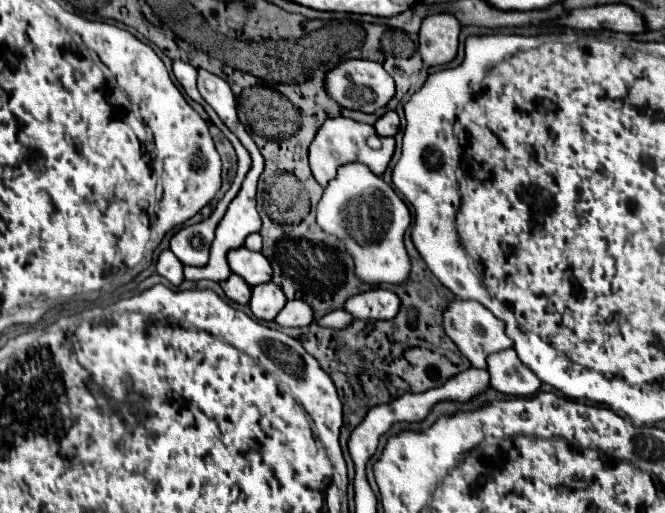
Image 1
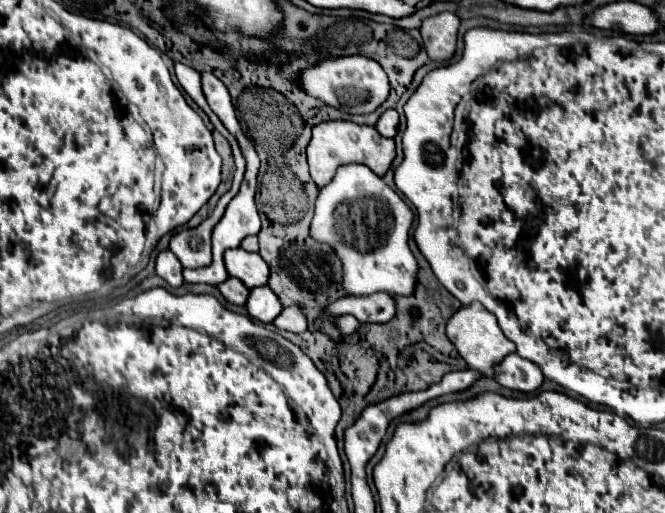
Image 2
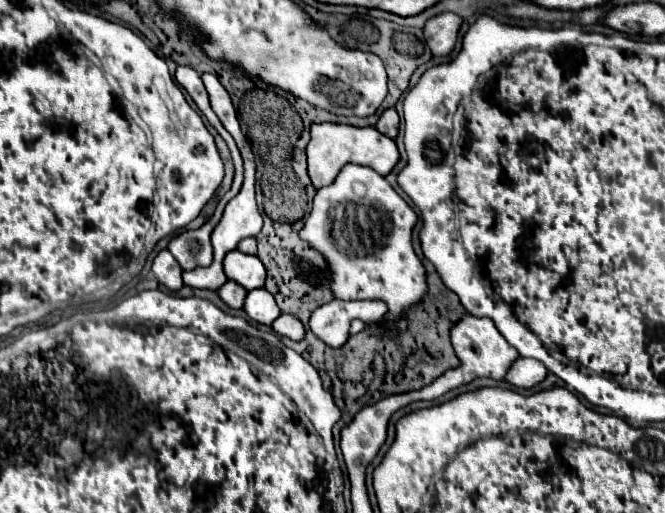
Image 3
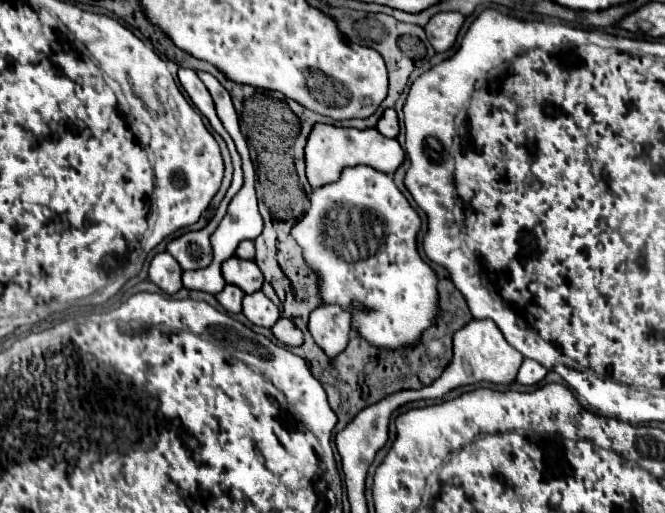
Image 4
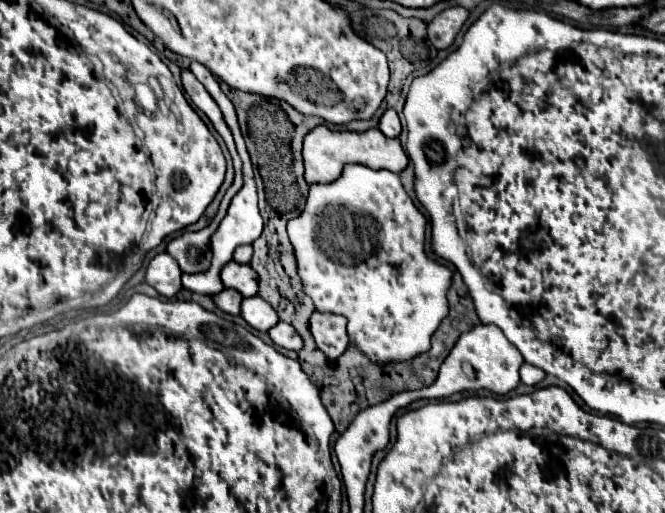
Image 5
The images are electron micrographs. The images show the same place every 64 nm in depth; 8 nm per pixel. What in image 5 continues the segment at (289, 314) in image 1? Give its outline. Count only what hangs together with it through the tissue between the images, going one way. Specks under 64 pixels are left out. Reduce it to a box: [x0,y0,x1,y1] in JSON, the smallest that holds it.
[268,322,302,350]

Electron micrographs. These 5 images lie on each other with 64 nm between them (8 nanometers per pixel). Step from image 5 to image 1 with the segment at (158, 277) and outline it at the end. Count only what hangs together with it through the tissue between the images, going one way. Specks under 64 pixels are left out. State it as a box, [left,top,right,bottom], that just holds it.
[156,250,184,286]

